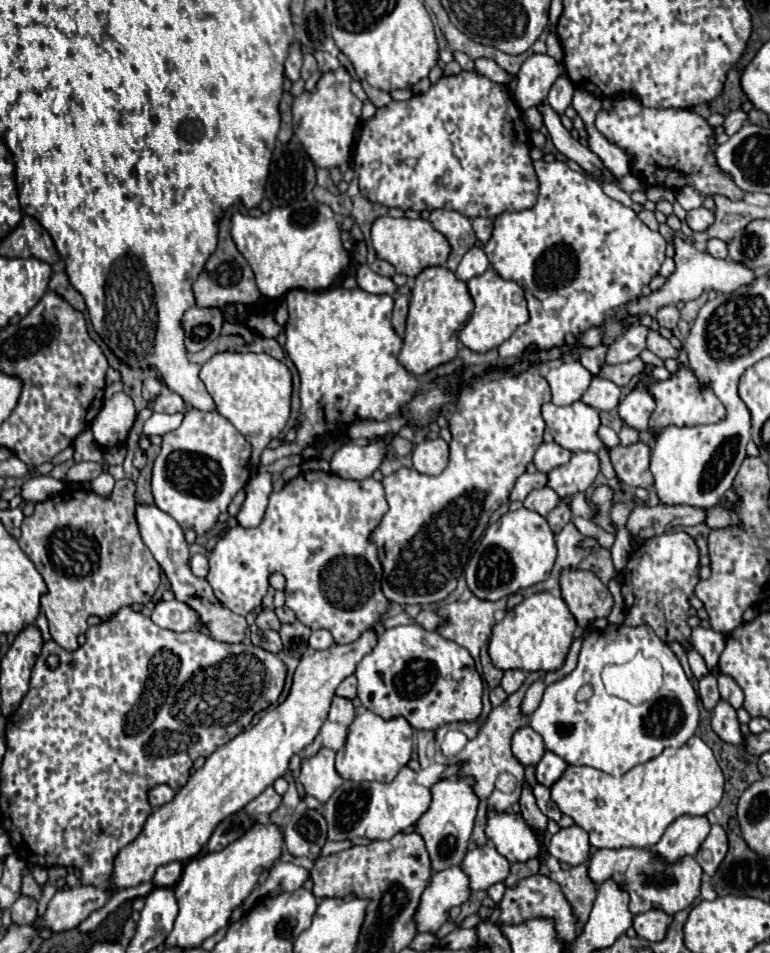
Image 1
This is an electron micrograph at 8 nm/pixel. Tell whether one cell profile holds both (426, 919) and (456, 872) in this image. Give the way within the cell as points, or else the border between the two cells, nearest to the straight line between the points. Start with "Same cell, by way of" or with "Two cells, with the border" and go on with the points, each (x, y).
Same cell, by way of (427, 911), (441, 892)

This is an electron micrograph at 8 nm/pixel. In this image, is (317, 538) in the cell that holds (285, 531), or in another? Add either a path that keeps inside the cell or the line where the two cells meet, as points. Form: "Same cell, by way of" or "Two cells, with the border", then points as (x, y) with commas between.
Same cell, by way of (303, 531)

